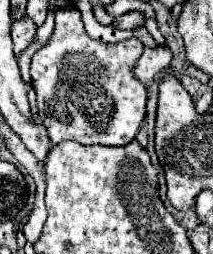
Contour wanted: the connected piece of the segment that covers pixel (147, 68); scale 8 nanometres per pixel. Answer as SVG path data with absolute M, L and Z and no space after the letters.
M156 45L156 47L146 47L142 57L138 59L138 65L134 69L134 75L146 85L150 87L154 75L162 69L166 69L172 61L172 53L170 49L162 47L162 45Z

